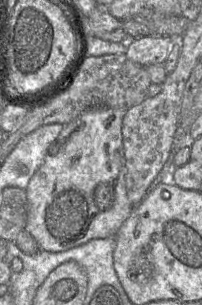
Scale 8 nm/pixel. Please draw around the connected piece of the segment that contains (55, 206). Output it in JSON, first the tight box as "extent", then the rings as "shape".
{"extent":[25,107,135,253],"shape":[[[94,107],[87,109],[74,120],[63,125],[62,131],[56,140],[49,146],[42,165],[33,174],[27,188],[25,189],[27,199],[25,230],[34,238],[40,250],[56,253],[83,245],[92,239],[114,238],[119,228],[130,216],[135,206],[130,203],[126,192],[126,165],[122,141],[122,119],[124,114],[124,111],[108,107]]]}

